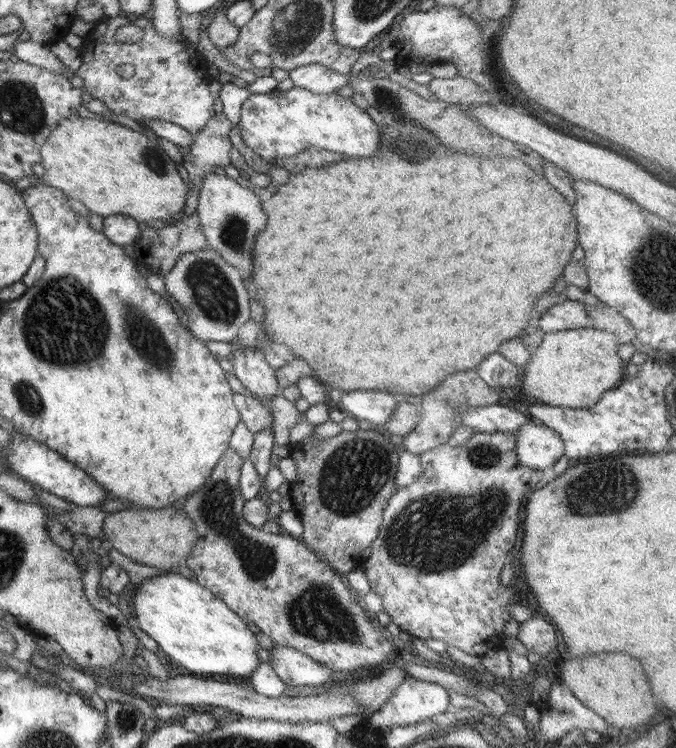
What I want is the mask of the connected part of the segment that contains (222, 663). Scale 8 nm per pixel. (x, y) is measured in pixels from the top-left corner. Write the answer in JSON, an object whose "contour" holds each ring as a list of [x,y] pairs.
{"contour":[[[178,571],[159,574],[143,580],[131,600],[133,601],[138,628],[144,630],[148,636],[151,636],[158,643],[160,653],[168,661],[173,660],[180,664],[188,672],[192,672],[191,675],[222,674],[222,676],[233,676],[245,681],[249,675],[258,670],[260,661],[256,650],[259,643],[250,625],[244,622],[239,614],[228,608],[228,605],[220,600],[220,597],[214,596],[196,580],[188,579]]]}

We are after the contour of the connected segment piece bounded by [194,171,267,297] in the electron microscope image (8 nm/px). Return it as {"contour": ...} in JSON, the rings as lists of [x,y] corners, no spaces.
{"contour":[[[220,171],[204,178],[198,196],[198,208],[194,215],[207,239],[207,247],[216,249],[224,260],[238,268],[246,289],[250,292],[249,296],[254,296],[252,284],[249,282],[252,274],[252,242],[256,242],[258,234],[264,232],[267,224],[260,198],[250,188],[242,188],[235,179],[220,175]]]}

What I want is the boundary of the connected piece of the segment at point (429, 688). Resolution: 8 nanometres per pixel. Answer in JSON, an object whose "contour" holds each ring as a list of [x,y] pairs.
{"contour":[[[404,678],[404,682],[392,693],[392,697],[388,699],[388,702],[378,712],[374,712],[372,716],[369,716],[367,721],[370,722],[370,729],[374,731],[378,729],[378,731],[384,732],[396,726],[417,725],[449,711],[451,708],[449,700],[446,688],[441,685],[422,682],[415,678]]]}

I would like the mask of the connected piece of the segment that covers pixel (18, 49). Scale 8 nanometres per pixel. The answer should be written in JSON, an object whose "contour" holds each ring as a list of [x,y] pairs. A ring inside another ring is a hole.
{"contour":[[[16,39],[13,42],[13,54],[16,54],[18,60],[33,64],[51,70],[55,73],[62,73],[68,78],[76,74],[72,73],[70,69],[64,67],[64,64],[52,51],[49,49],[49,44],[37,43],[32,39],[22,40]]]}

